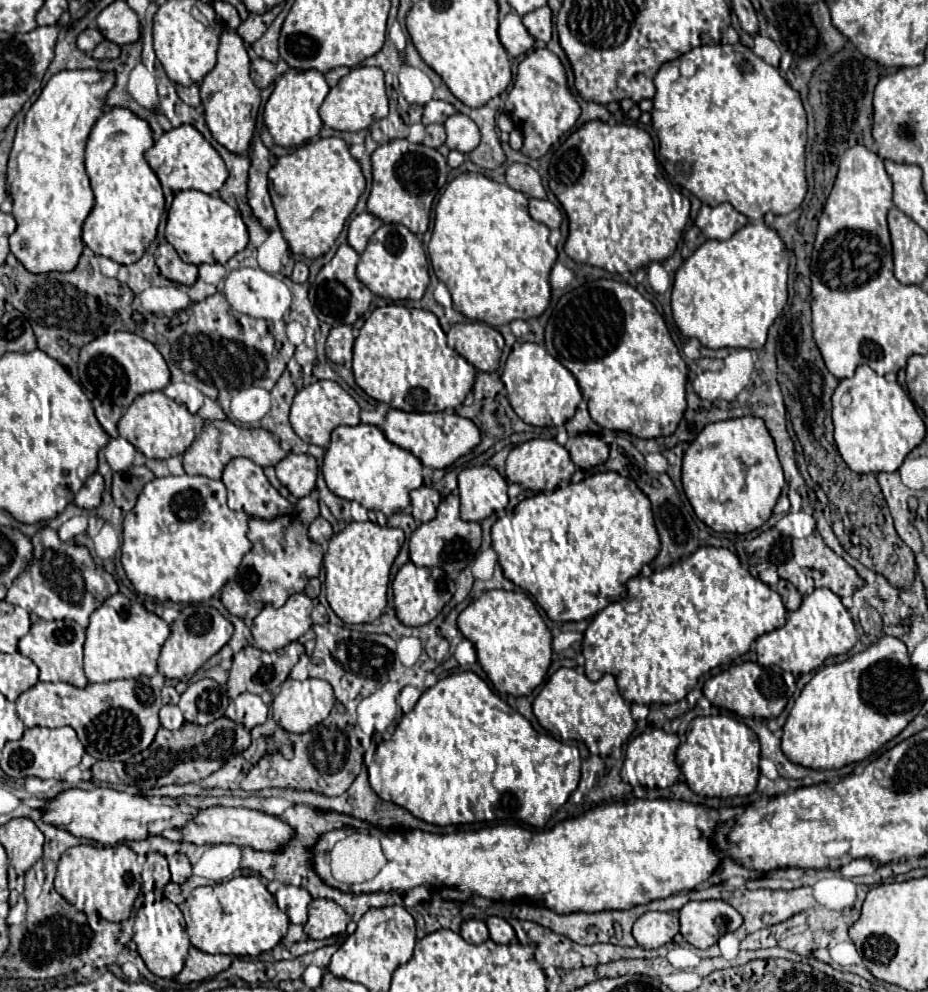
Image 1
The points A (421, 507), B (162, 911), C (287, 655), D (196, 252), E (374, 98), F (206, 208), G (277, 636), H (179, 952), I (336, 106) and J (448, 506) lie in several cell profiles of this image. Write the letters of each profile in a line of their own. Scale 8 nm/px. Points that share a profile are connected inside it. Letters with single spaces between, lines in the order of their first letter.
A
B H
C
D F
E I
G
J

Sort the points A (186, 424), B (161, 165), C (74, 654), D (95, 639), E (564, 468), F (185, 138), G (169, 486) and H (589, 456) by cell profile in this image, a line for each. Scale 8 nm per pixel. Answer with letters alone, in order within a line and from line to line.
A
B F
C
D
E
G
H

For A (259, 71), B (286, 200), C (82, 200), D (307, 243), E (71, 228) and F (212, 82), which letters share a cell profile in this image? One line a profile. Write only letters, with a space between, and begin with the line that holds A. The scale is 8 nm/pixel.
A
B D
C E
F

